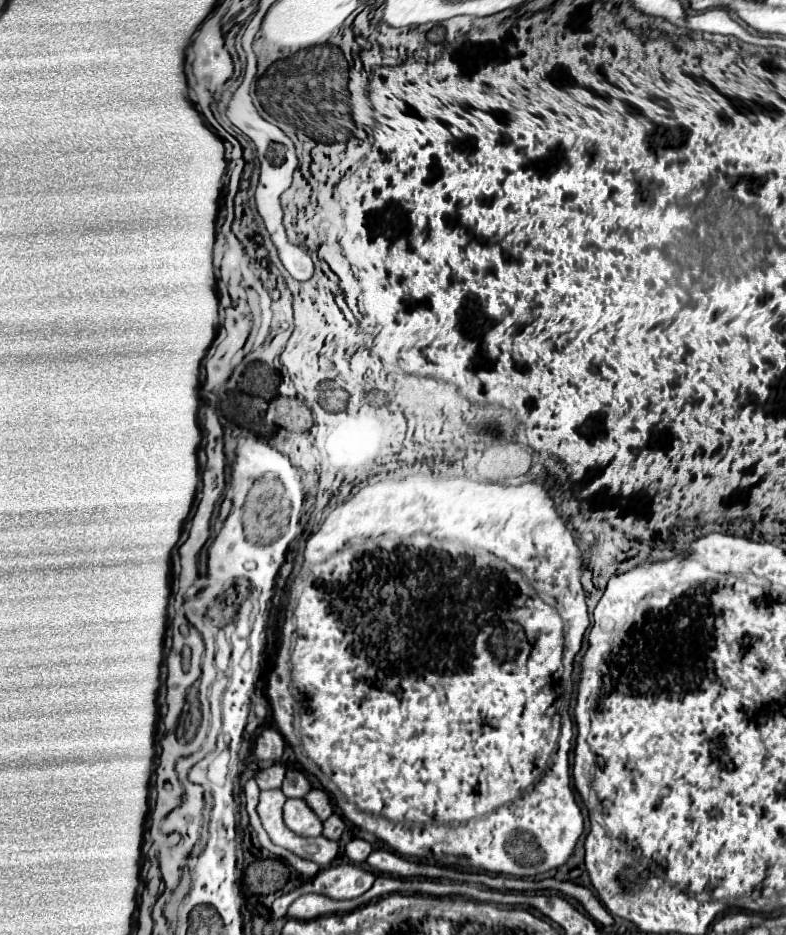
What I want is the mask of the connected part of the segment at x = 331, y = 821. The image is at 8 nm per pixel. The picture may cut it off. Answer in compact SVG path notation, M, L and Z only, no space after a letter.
M331 815L327 821L323 821L323 833L321 835L331 839L331 841L339 841L343 829L345 829L345 825L343 825L341 817L339 815Z

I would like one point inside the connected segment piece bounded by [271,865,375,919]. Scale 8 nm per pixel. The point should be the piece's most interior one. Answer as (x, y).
(342, 882)

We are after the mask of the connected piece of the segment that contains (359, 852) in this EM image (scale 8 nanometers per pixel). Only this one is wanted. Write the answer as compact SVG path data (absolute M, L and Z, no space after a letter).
M353 839L353 841L349 841L349 843L345 845L345 855L347 855L353 863L363 863L363 861L369 857L371 851L373 851L371 845L369 845L367 841L363 841L363 839Z

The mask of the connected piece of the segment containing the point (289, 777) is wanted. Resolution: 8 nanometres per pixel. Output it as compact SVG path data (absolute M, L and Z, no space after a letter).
M289 769L289 771L285 773L281 791L283 791L289 799L301 799L301 797L305 797L305 793L307 793L309 789L311 789L311 785L309 785L307 777L305 777L301 771Z

